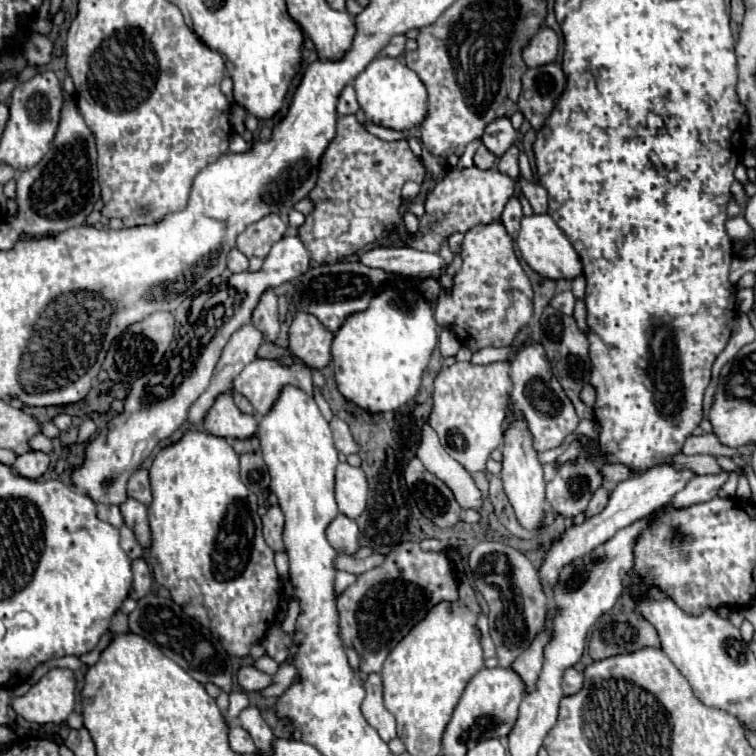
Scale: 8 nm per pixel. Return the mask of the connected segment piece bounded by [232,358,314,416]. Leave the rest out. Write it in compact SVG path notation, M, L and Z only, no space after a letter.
M256 358L242 370L242 374L234 378L232 392L246 396L254 410L264 416L272 408L284 384L300 386L302 390L312 394L312 370L304 364L292 364L286 368L276 360Z

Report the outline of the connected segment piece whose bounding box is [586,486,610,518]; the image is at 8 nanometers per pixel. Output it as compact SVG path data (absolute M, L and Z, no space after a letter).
M600 486L600 488L594 492L594 496L592 496L592 500L590 500L588 508L586 508L586 516L590 518L590 516L602 512L602 510L606 508L606 504L608 504L608 498L610 498L610 490L608 490L606 486Z

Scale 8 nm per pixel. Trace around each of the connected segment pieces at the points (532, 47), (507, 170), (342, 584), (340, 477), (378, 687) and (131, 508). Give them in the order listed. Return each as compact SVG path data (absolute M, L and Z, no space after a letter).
M542 26L522 48L522 58L530 68L550 64L556 58L556 54L558 54L558 36L548 26Z
M512 146L504 156L500 156L498 160L498 166L496 166L502 174L510 176L512 180L516 180L520 176L520 170L518 170L518 148Z
M336 572L336 580L334 580L334 592L336 592L336 596L338 596L346 586L350 586L354 580L356 580L354 574L348 574L348 572Z
M338 464L336 468L336 504L348 518L358 518L366 508L368 482L360 468L350 464Z
M368 674L364 678L364 702L362 702L362 714L368 720L368 724L372 728L378 730L380 738L384 742L392 740L396 736L396 722L394 716L384 708L384 700L382 700L382 678L380 674Z
M128 498L124 504L120 504L120 510L122 510L122 516L124 516L124 522L128 528L134 530L138 542L142 546L148 546L150 544L150 526L148 526L148 508L134 500L134 498Z

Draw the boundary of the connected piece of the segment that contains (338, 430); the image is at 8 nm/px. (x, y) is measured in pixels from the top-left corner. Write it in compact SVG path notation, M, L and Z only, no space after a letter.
M334 416L334 418L330 420L330 428L332 428L332 436L334 436L334 446L336 446L338 452L342 452L342 454L346 454L346 456L358 452L358 444L354 442L354 438L352 438L346 422L342 422L340 418Z

